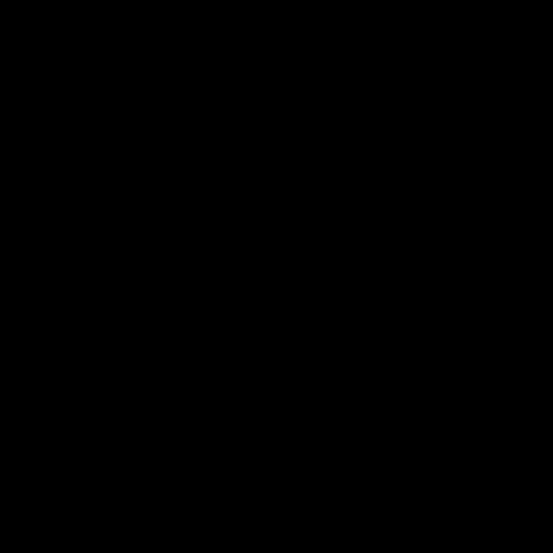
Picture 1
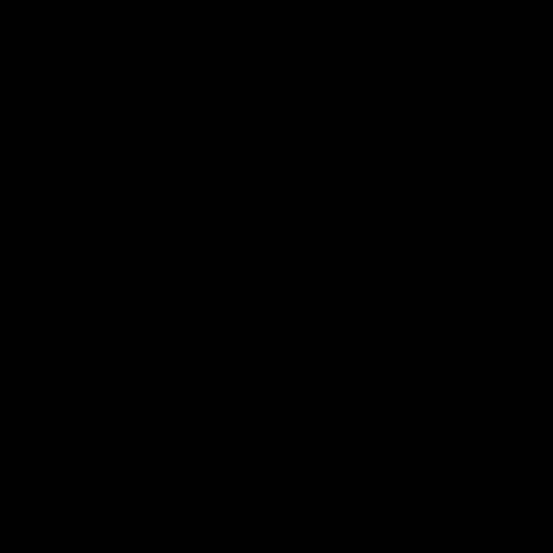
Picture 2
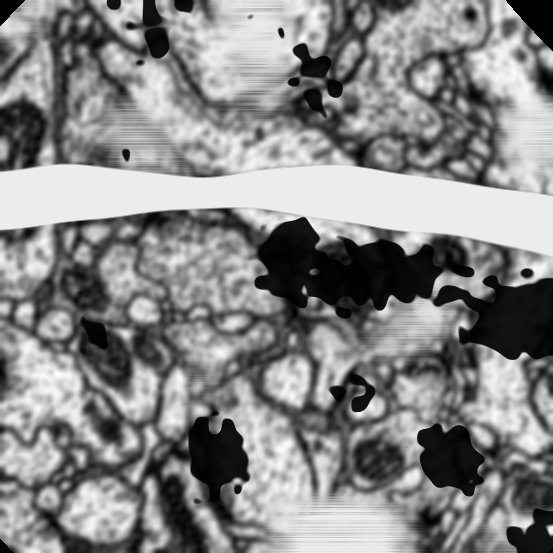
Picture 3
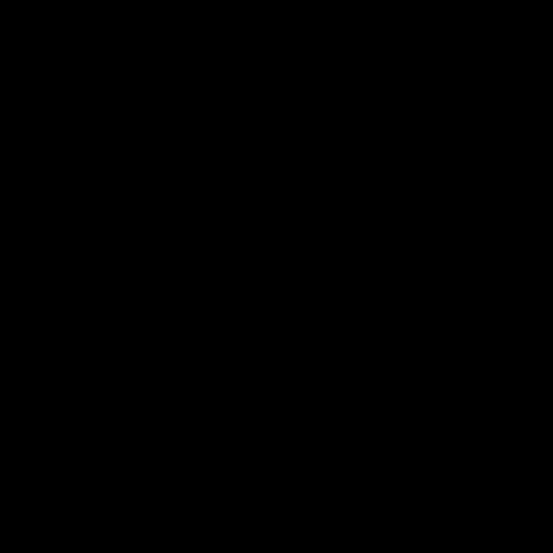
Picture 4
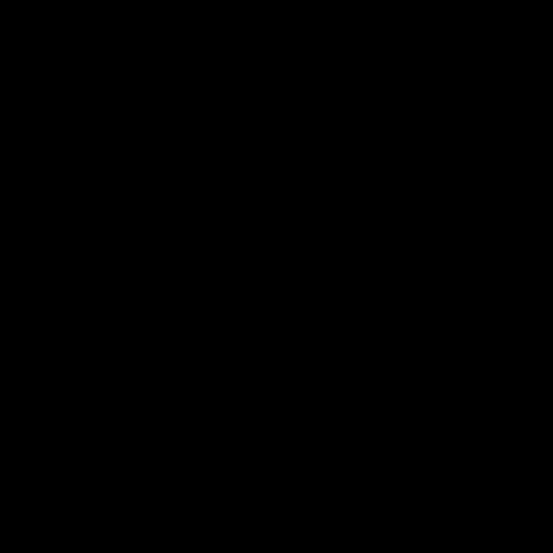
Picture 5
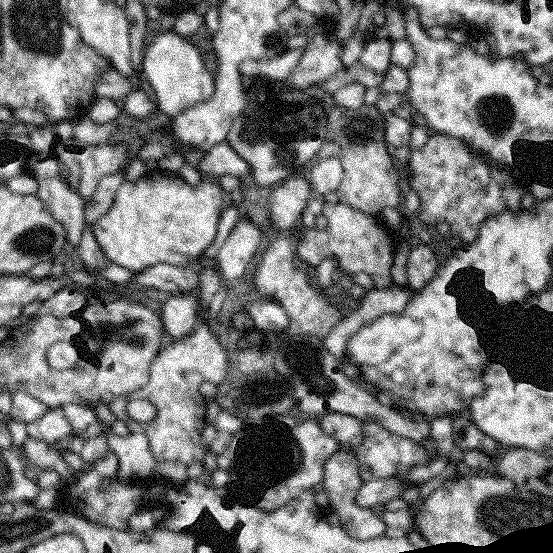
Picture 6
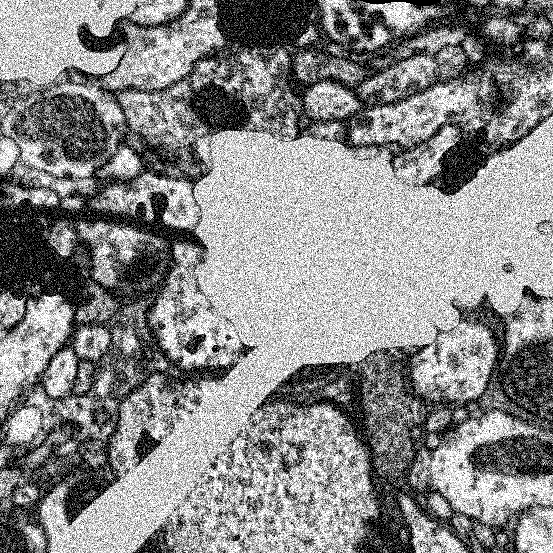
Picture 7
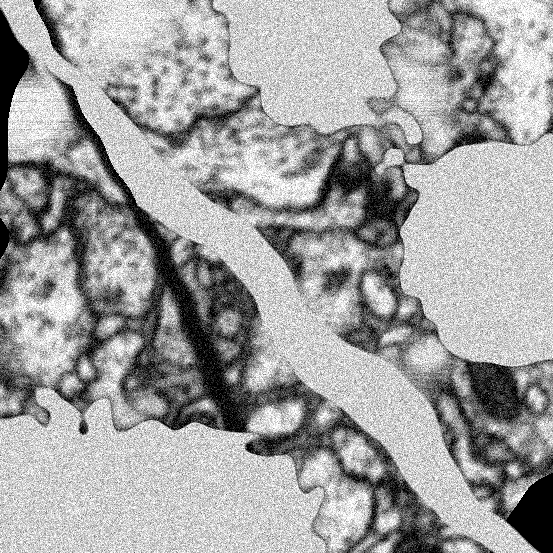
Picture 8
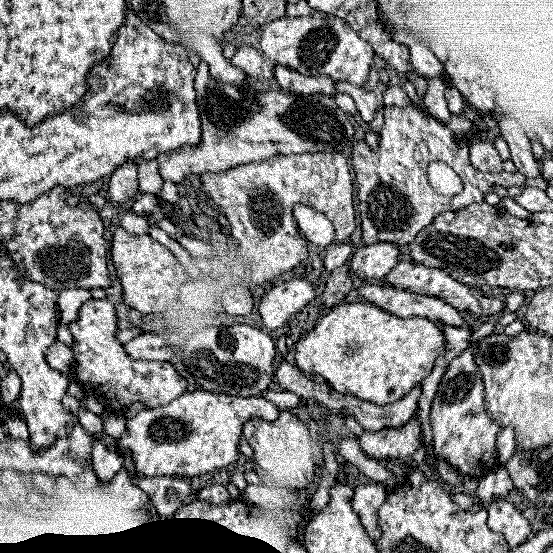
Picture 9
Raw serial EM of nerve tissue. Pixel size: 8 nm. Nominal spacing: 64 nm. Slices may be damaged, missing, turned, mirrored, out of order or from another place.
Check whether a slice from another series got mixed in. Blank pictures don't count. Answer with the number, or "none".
7

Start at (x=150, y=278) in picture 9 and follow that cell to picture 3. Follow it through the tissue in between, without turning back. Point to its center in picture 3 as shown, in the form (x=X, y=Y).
(x=118, y=275)

